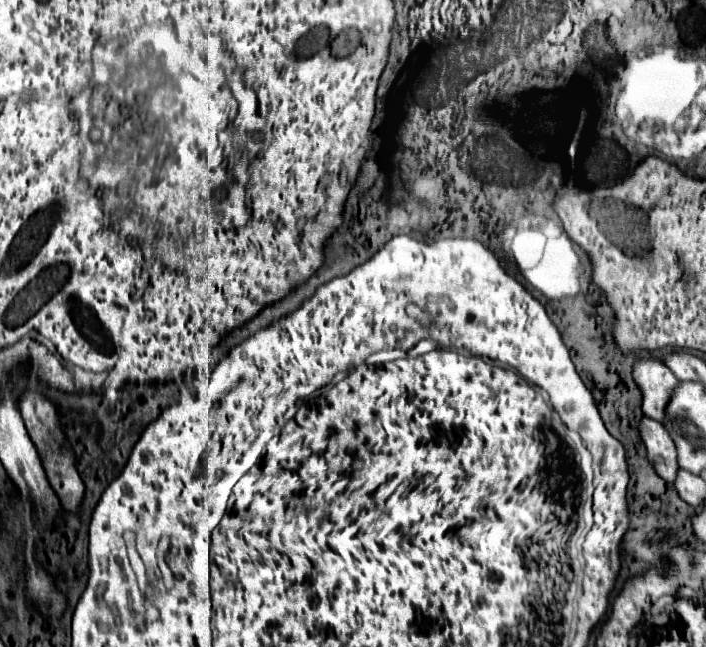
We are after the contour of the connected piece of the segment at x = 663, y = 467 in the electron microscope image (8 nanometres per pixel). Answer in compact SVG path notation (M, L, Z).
M643 416L639 422L639 434L647 448L647 458L653 464L655 472L663 480L673 482L679 466L677 466L677 450L669 432L663 428L661 422Z

